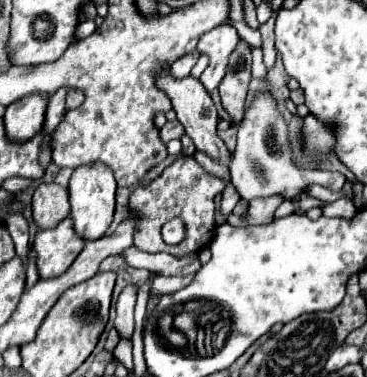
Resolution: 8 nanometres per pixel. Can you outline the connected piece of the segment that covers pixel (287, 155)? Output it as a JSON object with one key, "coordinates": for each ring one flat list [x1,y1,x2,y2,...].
{"coordinates":[[263,91,261,95,255,97,253,105,245,111,243,121,239,125,239,133,237,133,237,147,233,151,233,159,231,159,231,181,235,185,235,189,239,191,241,197,245,197,247,201,251,201,253,197,269,197,269,195,283,195,289,201,293,201,297,195,301,195,311,183,319,183,331,191,341,191,345,177,341,173,335,171,305,171,299,169,297,165,291,163,291,147,289,147,289,139,287,139,287,127,285,121,281,117,281,113,275,107,275,99,271,93]]}

